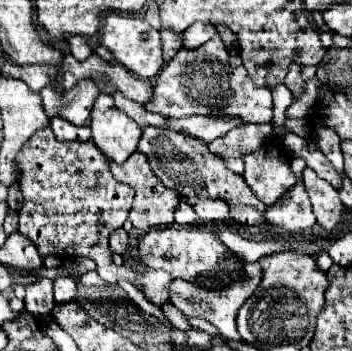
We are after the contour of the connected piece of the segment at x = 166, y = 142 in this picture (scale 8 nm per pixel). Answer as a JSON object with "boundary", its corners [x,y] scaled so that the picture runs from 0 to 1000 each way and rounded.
{"boundary":[[[415,359],[403,399],[392,410],[392,433],[403,433],[420,450],[426,479],[438,484],[449,513],[472,536],[511,547],[528,581],[545,587],[568,564],[602,564],[602,570],[625,564],[653,587],[653,621],[665,632],[705,638],[705,644],[750,638],[744,627],[750,627],[756,587],[722,558],[699,513],[682,496],[665,496],[659,484],[648,484],[636,456],[608,444],[574,399],[557,399],[506,376],[483,376],[466,365],[443,365],[443,359]]]}

